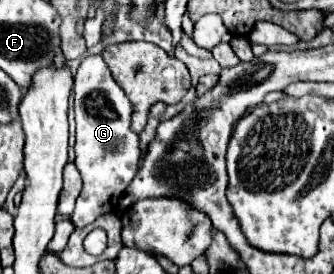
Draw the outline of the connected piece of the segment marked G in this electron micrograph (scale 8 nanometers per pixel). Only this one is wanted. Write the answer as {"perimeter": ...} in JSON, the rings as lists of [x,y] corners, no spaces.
{"perimeter":[[[102,56],[82,60],[74,78],[74,110],[76,110],[76,168],[82,174],[84,188],[76,200],[72,222],[76,228],[92,224],[98,216],[112,212],[118,198],[132,182],[140,162],[140,138],[130,130],[132,104],[114,82]]]}

